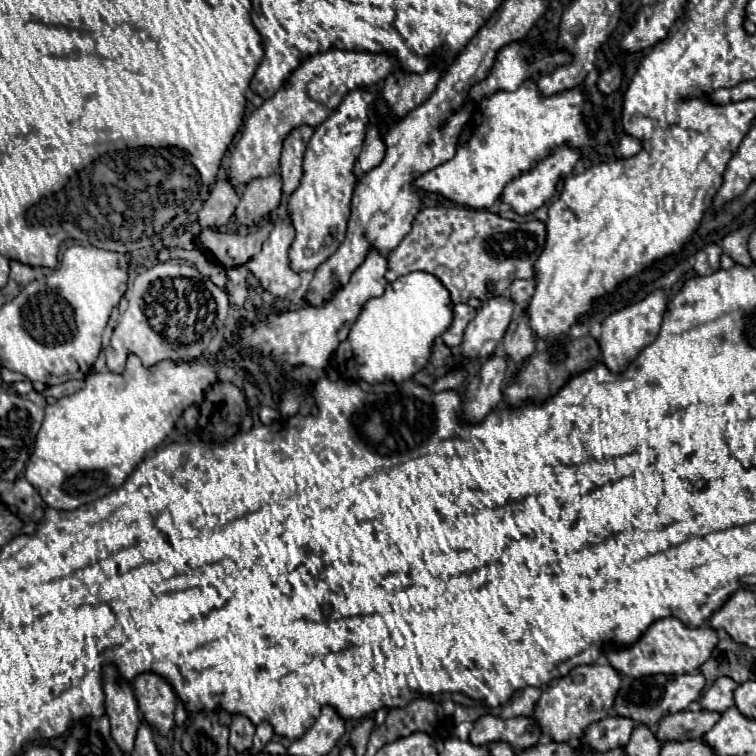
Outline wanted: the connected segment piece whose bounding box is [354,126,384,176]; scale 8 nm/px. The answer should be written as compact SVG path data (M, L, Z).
M368 128L366 132L366 142L364 142L364 148L362 148L362 154L356 162L356 176L368 172L370 168L378 166L382 162L382 156L384 156L384 142L380 140L380 134L378 134L378 128Z

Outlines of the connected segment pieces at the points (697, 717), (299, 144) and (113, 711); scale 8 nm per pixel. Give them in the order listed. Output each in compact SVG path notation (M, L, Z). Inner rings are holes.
M682 710L676 714L668 714L660 720L656 736L664 742L668 740L690 740L690 738L702 738L712 726L720 720L722 714L710 712L710 710Z
M298 126L294 128L288 138L284 140L284 150L280 158L280 176L282 176L282 192L292 194L302 180L302 166L304 166L304 150L314 134L312 126Z
M104 668L104 694L106 694L106 716L110 720L110 732L122 752L132 752L138 724L142 724L138 704L130 684L118 684L114 668Z

